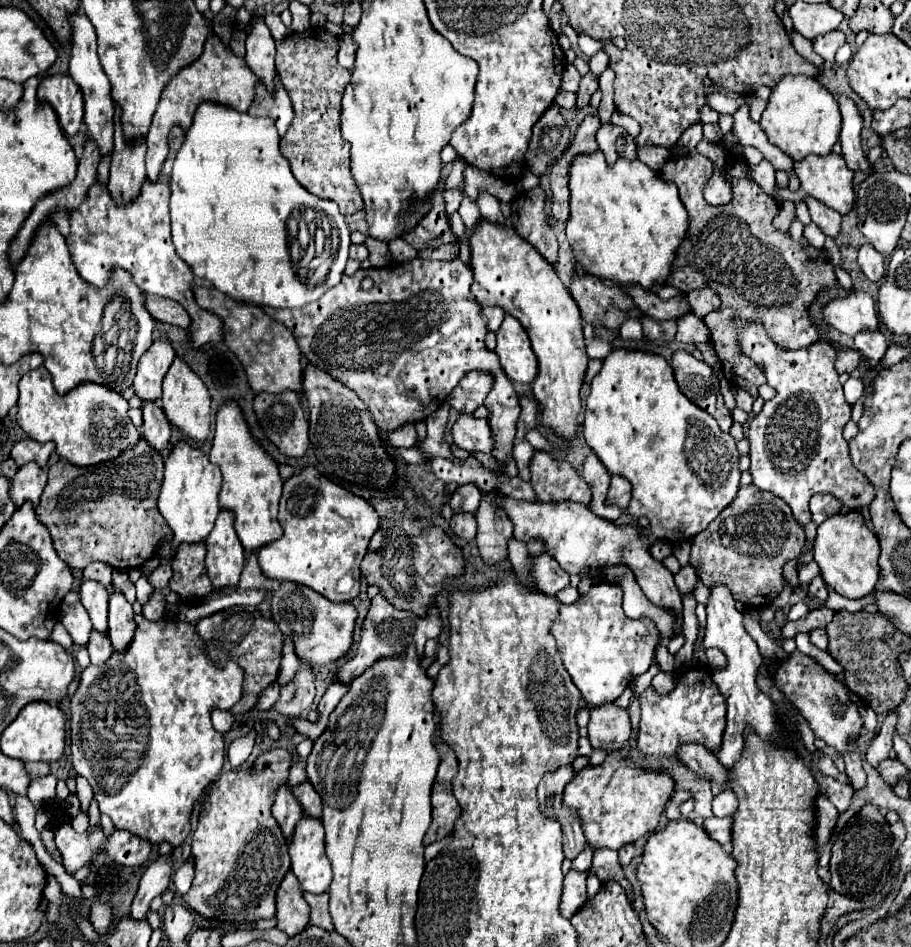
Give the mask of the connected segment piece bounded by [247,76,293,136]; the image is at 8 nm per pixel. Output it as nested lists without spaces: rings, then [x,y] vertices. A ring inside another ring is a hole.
[[[277,76],[277,88],[275,92],[269,92],[265,90],[265,84],[259,84],[255,86],[255,100],[251,102],[249,110],[247,110],[251,116],[269,116],[275,120],[277,124],[277,130],[279,130],[279,136],[283,136],[293,120],[293,108],[291,108],[291,100],[283,88],[283,84],[279,82],[279,76]]]

